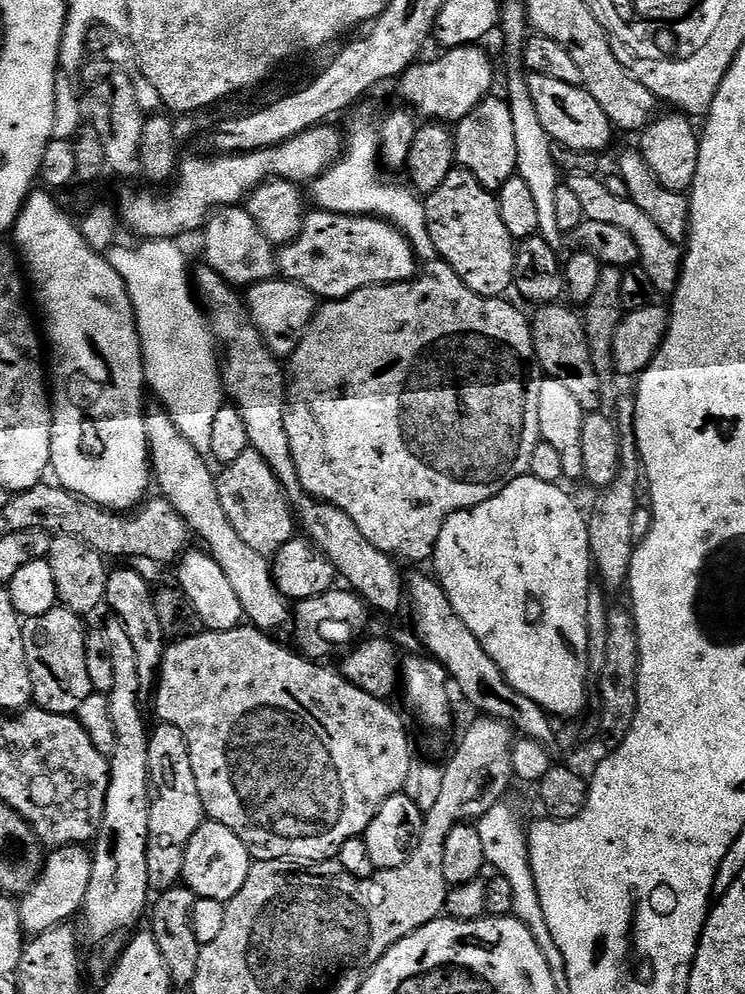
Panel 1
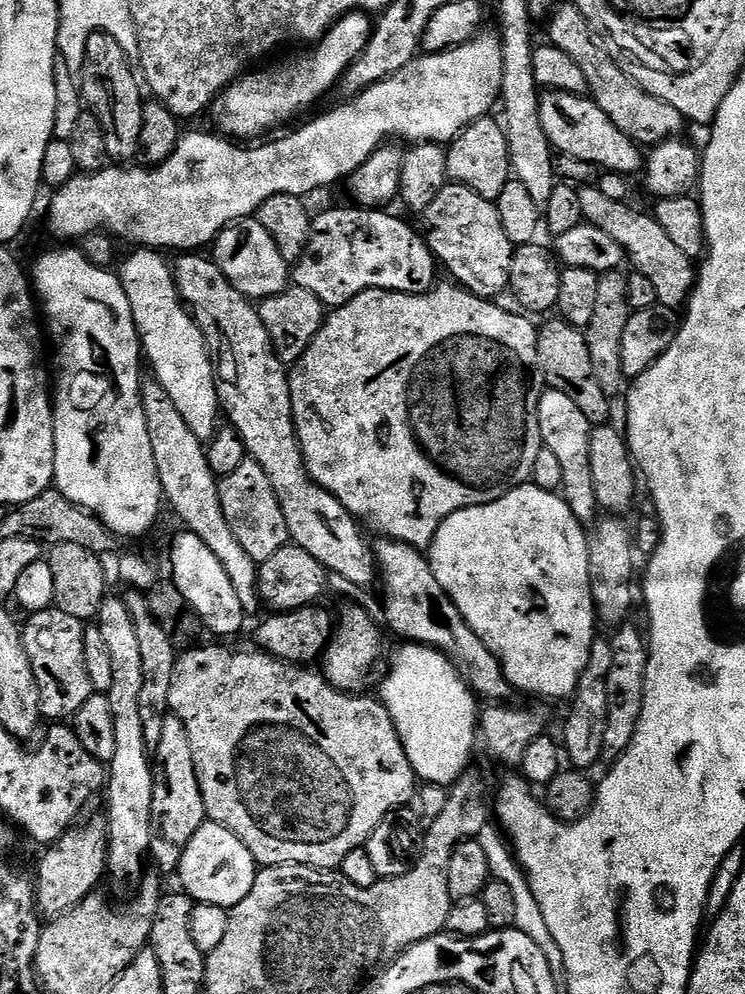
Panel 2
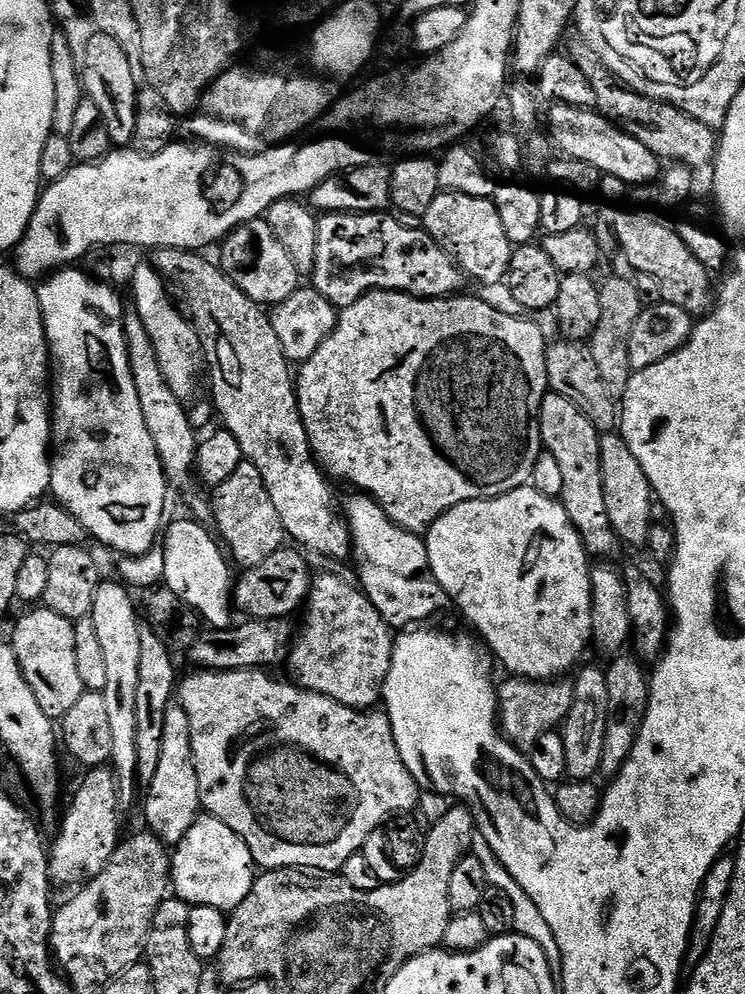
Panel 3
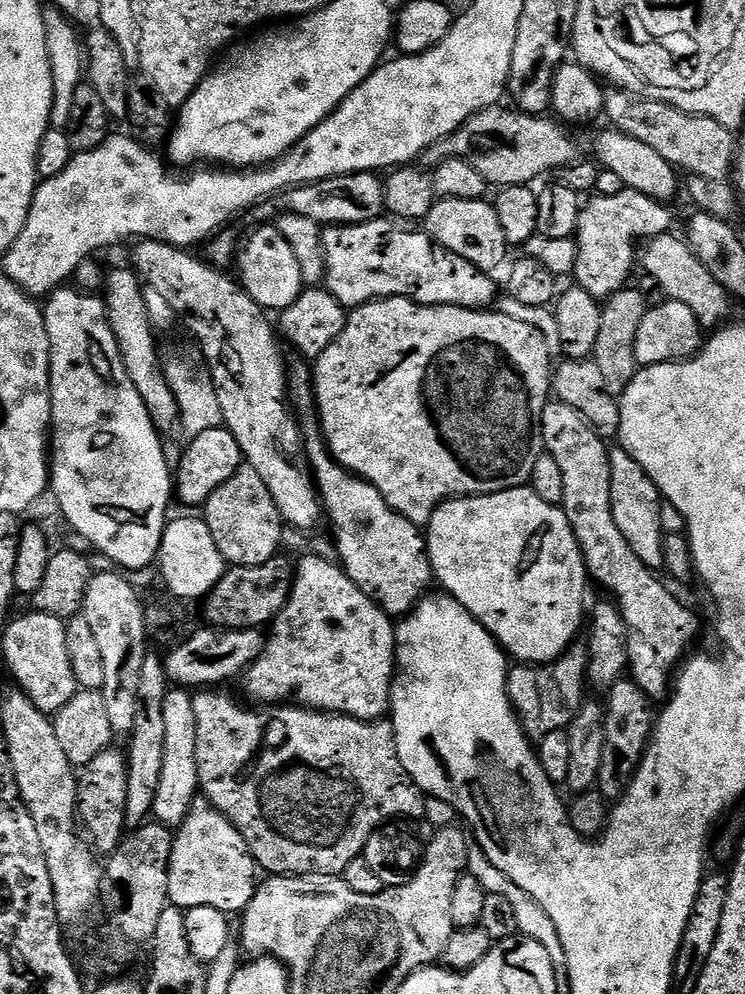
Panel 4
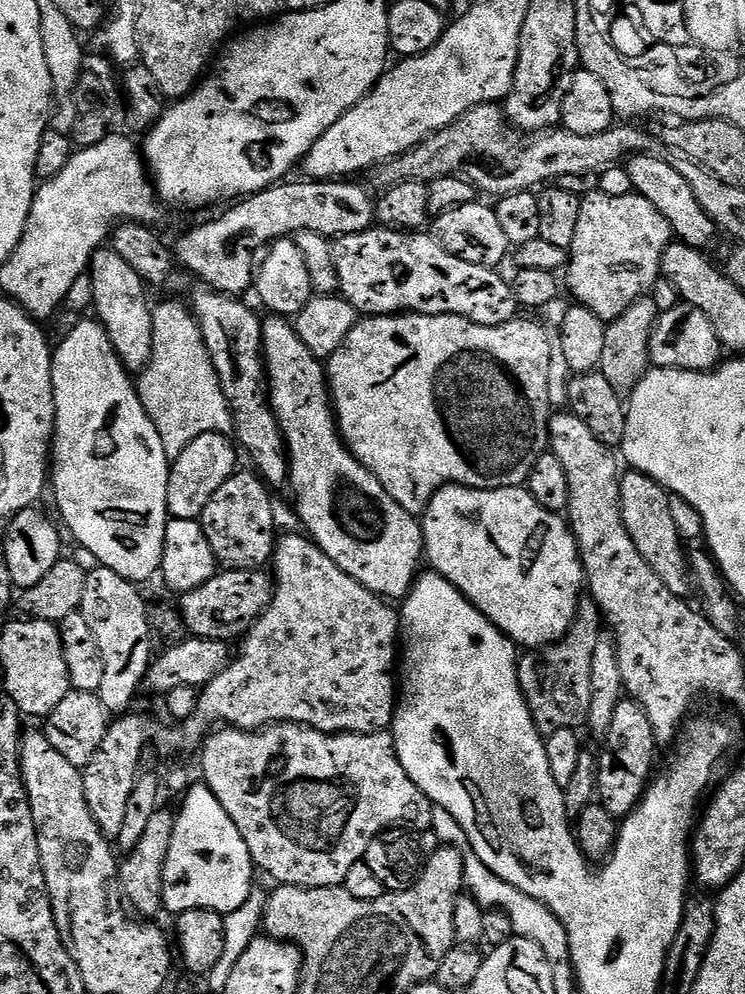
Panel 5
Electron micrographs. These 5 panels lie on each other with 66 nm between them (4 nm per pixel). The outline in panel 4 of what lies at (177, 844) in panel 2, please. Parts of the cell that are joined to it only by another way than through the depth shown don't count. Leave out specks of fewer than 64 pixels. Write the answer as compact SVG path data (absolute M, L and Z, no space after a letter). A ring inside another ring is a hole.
M179 686L169 687L166 702L162 702L162 715L166 725L166 750L162 754L162 779L158 786L158 798L154 798L152 816L155 823L165 824L173 830L192 809L200 792L198 762L196 761L196 727L198 718L194 718L193 693Z

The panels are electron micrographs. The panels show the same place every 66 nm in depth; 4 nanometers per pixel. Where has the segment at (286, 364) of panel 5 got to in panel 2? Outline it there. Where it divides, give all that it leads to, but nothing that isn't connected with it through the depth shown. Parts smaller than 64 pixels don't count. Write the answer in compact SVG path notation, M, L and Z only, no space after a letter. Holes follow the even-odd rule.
M387 538L377 539L374 544L374 551L376 553L376 562L378 565L378 576L382 581L384 580L384 620L383 623L386 625L388 623L388 628L392 632L397 632L401 637L399 638L404 642L411 642L413 644L425 644L428 648L437 648L438 651L444 653L445 656L451 660L452 665L460 671L460 676L464 681L468 683L468 687L472 689L473 692L476 693L477 697L481 701L484 702L508 702L511 696L514 696L514 689L511 684L509 684L508 679L504 676L504 671L500 669L500 663L498 662L498 658L494 658L494 654L490 654L490 650L486 650L486 646L482 642L482 638L478 638L478 634L474 634L474 630L470 630L470 626L466 621L462 618L462 614L458 610L458 606L454 606L454 602L452 599L446 594L446 590L442 590L442 586L438 582L438 578L434 578L434 574L432 573L432 566L428 563L427 555L419 548L412 548L409 544L403 544L402 542L398 542L397 540L390 540Z

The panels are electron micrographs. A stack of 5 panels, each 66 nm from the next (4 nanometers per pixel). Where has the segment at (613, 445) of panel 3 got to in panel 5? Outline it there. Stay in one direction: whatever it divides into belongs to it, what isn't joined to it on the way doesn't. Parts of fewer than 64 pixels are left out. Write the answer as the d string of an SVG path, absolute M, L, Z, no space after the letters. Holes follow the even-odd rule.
M628 470L621 475L620 513L626 534L630 534L634 546L638 546L638 554L646 558L650 570L654 570L654 574L658 574L658 578L666 582L667 588L676 596L687 597L688 590L690 592L688 558L685 549L680 549L680 528L676 525L671 502L673 503L664 487L646 474Z

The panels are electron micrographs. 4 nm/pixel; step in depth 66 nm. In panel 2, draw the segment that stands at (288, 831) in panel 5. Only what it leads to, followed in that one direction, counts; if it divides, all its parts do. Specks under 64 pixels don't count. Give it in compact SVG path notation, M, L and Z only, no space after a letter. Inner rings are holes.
M212 644L209 648L200 648L201 646L193 646L187 650L181 651L176 657L176 665L172 671L170 678L170 696L168 698L168 706L171 715L176 716L182 722L182 726L186 726L186 738L190 738L190 754L194 754L194 770L198 774L198 782L202 790L202 802L204 803L205 817L211 823L218 826L226 826L226 830L230 830L230 834L234 834L242 842L242 846L246 846L246 850L250 850L250 854L256 859L257 865L272 868L276 864L302 864L305 868L319 868L321 870L339 869L341 862L346 858L346 854L350 854L350 850L358 850L365 847L370 838L370 834L379 824L394 812L399 812L401 808L407 806L413 796L418 792L418 777L416 771L412 769L410 758L406 758L406 750L402 746L402 742L398 738L398 730L394 726L394 722L390 718L390 714L384 709L383 703L379 699L367 700L367 695L353 694L350 692L339 692L336 687L329 684L317 671L309 670L304 666L297 666L282 660L276 660L268 653L259 650L251 650L252 652L235 652L232 648L219 648L218 645Z

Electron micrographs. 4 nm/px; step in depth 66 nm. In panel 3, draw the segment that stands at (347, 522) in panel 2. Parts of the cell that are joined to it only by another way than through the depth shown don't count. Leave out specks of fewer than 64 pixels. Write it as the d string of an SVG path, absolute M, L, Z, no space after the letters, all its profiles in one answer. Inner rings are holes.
M162 248L153 251L151 256L150 263L168 291L168 297L184 313L184 317L191 322L192 329L198 334L207 375L208 372L212 375L210 400L214 405L215 415L224 423L221 424L223 431L238 438L238 446L242 446L245 461L255 466L258 474L262 474L262 482L266 482L266 491L270 494L274 507L278 509L278 518L282 518L285 533L291 539L293 536L297 540L295 543L309 553L324 554L337 562L349 559L352 556L352 535L348 529L348 521L338 507L338 496L336 500L329 477L316 463L316 457L312 454L294 391L294 372L274 335L271 315L261 305L255 304L249 296L242 294L242 290L234 286L234 282L220 267L213 261L211 264L204 257L207 255Z

